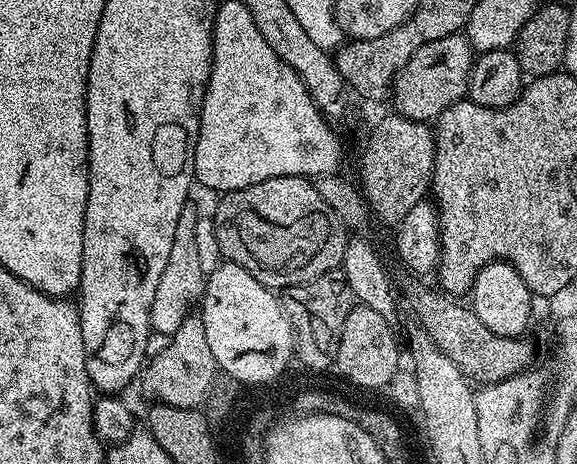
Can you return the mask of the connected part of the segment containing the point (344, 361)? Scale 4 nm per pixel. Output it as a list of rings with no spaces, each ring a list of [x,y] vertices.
[[[360,303],[354,304],[343,323],[343,331],[337,348],[335,362],[336,372],[341,372],[353,385],[361,389],[384,390],[393,382],[393,377],[399,371],[397,365],[403,361],[403,353],[397,350],[397,337],[393,334],[391,321],[371,307]]]

